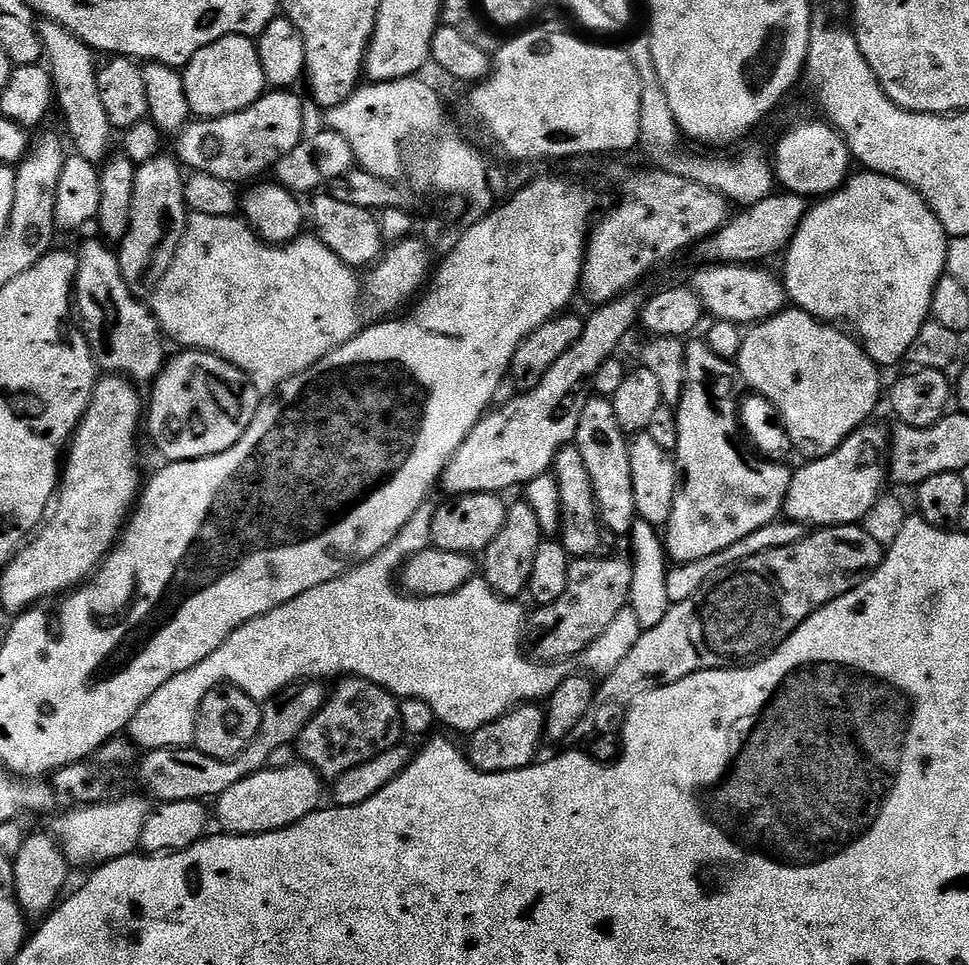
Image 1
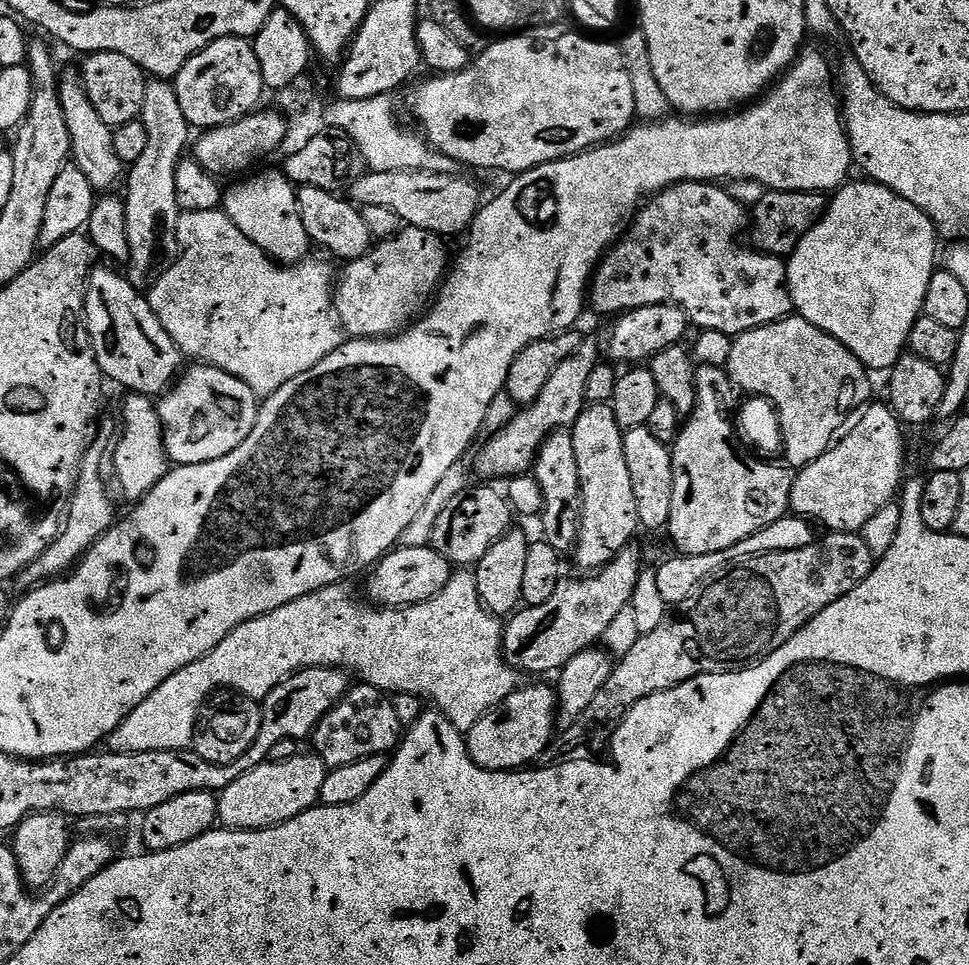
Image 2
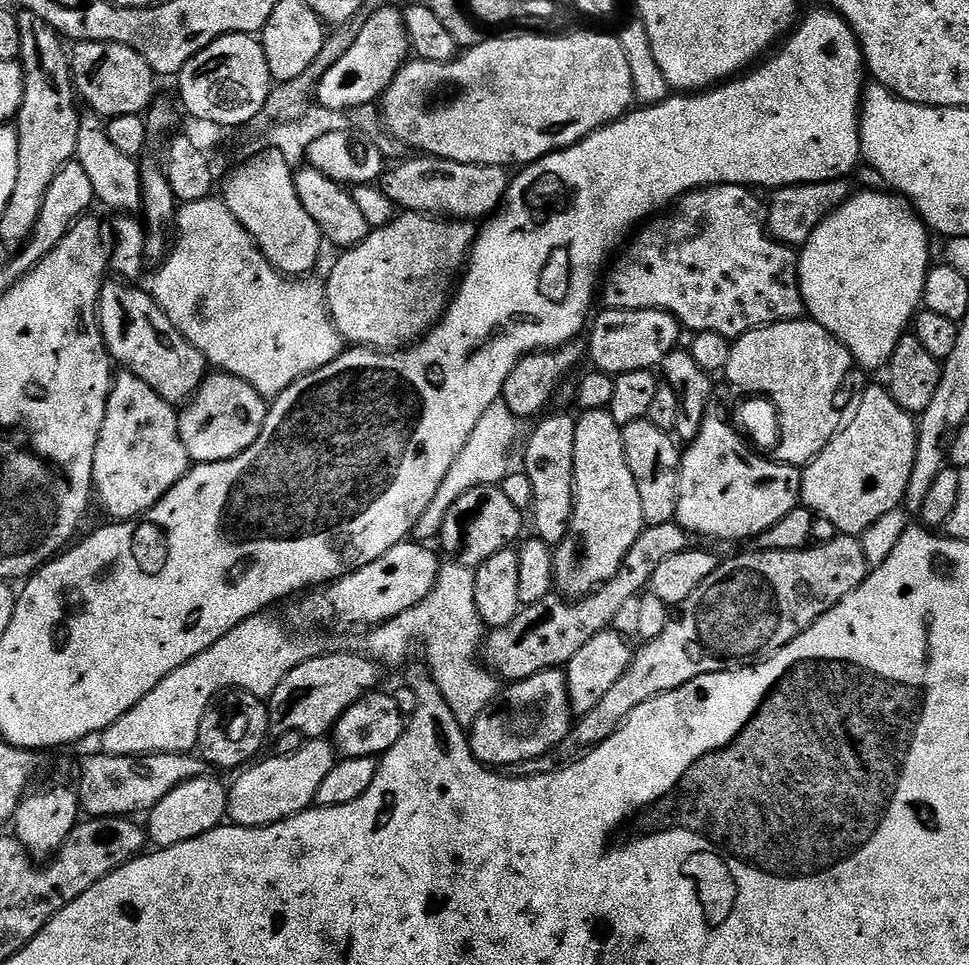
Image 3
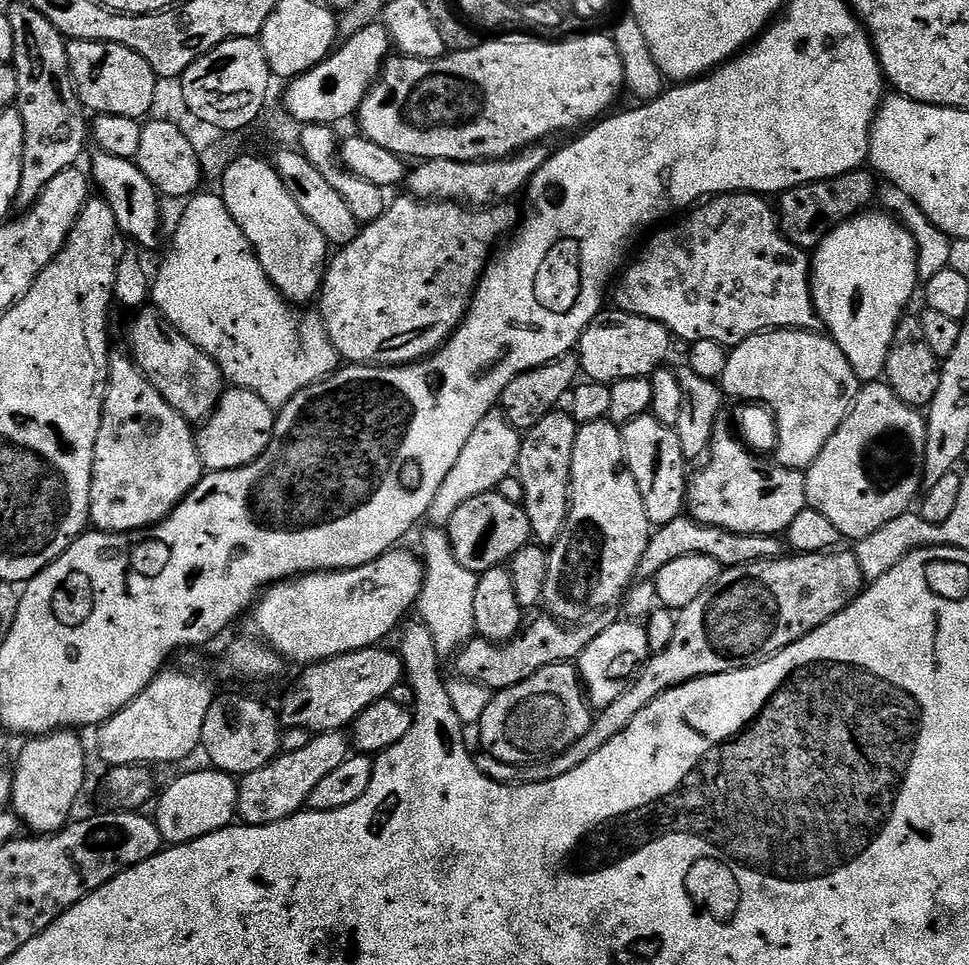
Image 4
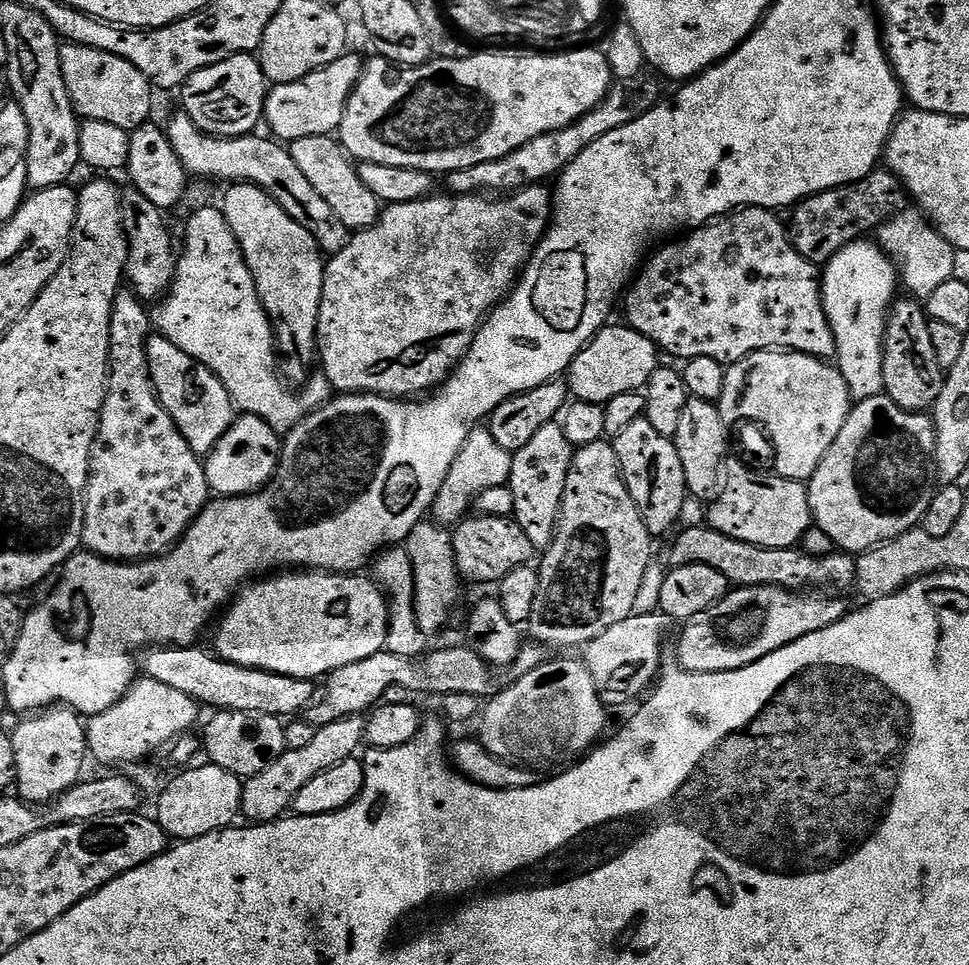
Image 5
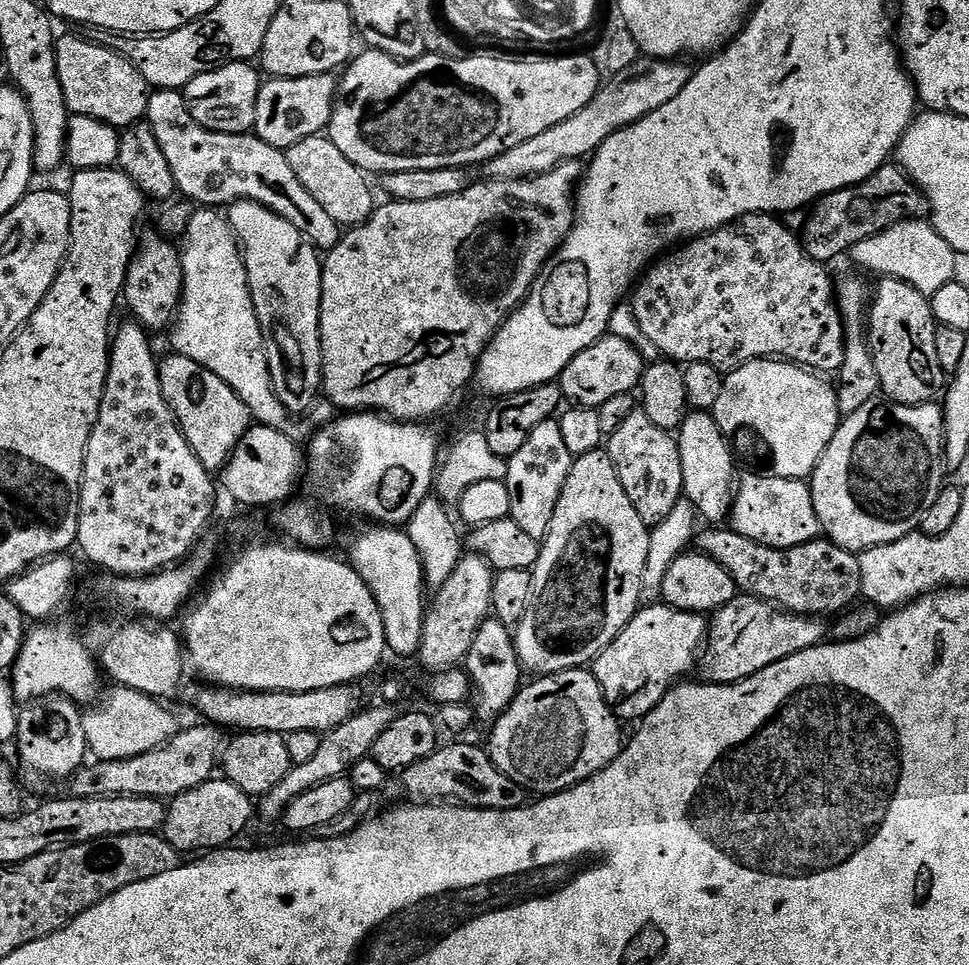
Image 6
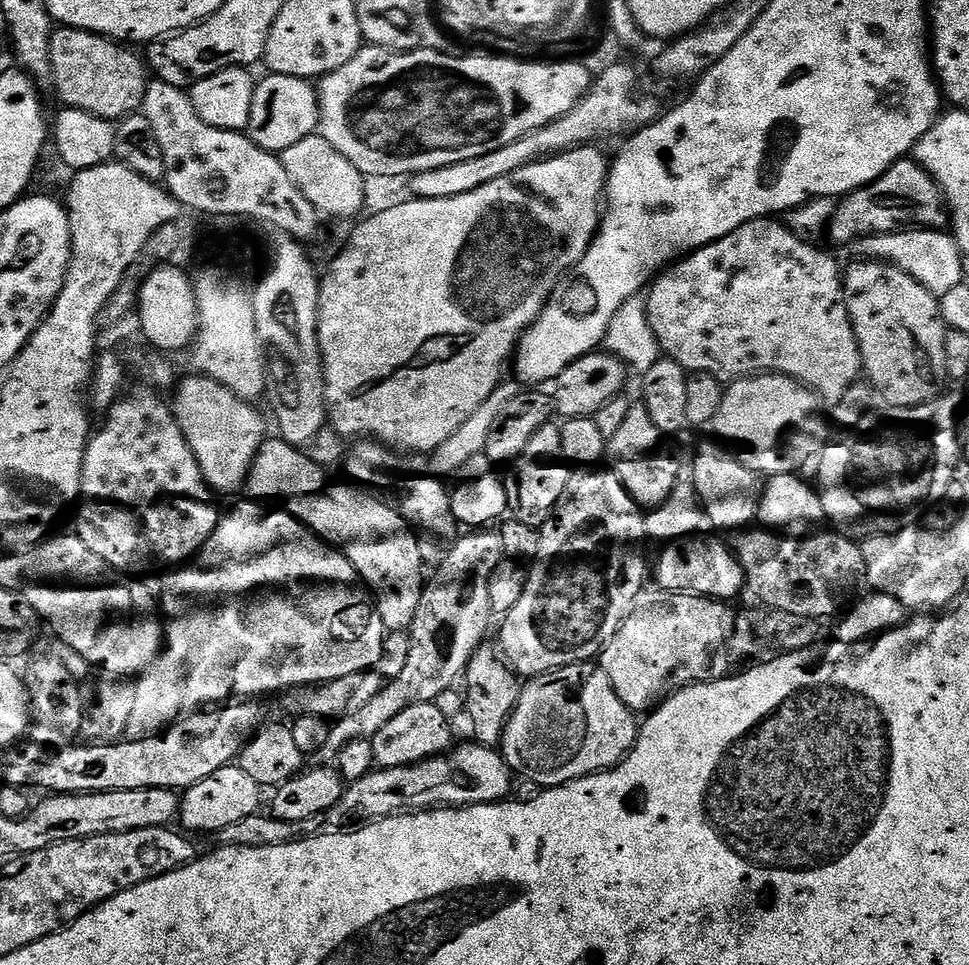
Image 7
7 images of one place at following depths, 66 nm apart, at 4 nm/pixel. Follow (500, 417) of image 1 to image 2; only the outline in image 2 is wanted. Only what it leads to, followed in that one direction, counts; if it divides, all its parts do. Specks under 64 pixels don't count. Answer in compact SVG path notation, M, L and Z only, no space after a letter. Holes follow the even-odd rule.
M585 339L580 350L566 358L566 362L558 366L558 370L554 370L550 382L546 382L546 390L542 390L534 403L521 407L505 428L498 429L487 437L488 445L481 450L480 457L474 460L475 471L484 476L504 476L503 478L525 475L535 465L542 442L546 442L550 434L571 429L574 421L584 412L586 381L590 379L594 366L601 363L601 360L602 352L600 356L595 342Z

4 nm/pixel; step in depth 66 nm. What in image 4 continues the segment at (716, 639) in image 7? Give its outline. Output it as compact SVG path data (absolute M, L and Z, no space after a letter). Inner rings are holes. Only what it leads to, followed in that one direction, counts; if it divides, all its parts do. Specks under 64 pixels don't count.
M640 622L623 623L612 624L600 633L597 631L578 657L578 671L588 703L596 710L610 706L610 702L618 702L618 698L622 698L628 685L648 662L650 651L645 625Z

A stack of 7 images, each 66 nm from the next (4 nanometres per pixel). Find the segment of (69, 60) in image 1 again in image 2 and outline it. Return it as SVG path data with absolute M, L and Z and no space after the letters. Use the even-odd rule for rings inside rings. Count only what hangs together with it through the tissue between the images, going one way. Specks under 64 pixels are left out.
M79 71L68 72L65 76L63 73L59 82L62 112L66 114L66 126L70 129L71 163L82 170L82 174L86 174L86 182L90 182L97 193L111 193L115 189L112 187L119 180L121 183L126 176L126 165L118 158L118 154L114 154L114 129L102 122L98 110L94 110L94 102L90 102Z

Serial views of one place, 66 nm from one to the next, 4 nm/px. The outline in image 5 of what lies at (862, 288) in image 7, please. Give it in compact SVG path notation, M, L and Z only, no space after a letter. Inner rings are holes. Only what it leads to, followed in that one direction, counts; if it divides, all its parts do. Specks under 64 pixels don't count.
M900 298L893 303L884 331L884 392L902 410L927 413L942 394L946 372L938 366L938 357L930 343L927 311L915 299L907 299Z

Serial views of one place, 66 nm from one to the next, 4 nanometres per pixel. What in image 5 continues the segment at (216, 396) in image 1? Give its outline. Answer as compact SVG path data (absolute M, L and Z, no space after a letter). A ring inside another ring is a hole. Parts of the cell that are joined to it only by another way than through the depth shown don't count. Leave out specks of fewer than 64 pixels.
M240 414L232 421L232 429L220 439L216 449L207 457L204 473L208 475L208 487L217 497L247 496L250 492L258 492L269 484L276 475L282 459L281 437L262 418Z

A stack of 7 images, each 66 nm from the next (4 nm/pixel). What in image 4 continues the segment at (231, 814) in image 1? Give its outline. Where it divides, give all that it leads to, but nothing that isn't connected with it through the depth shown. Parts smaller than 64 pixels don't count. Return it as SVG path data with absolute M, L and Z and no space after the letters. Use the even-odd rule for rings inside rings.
M343 731L321 732L313 735L309 744L294 753L277 755L262 770L254 770L249 776L239 781L236 789L236 810L244 824L266 826L274 822L282 822L307 805L310 794L314 794L314 786L326 778L350 755L350 740Z

